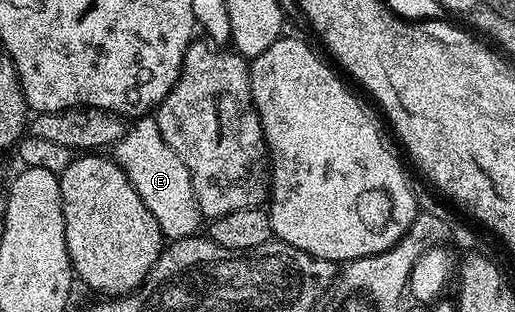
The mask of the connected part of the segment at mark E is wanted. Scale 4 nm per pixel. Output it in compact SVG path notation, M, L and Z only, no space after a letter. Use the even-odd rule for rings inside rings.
M139 117L135 123L126 128L123 136L113 148L113 158L118 163L125 177L137 189L137 197L145 201L145 209L153 213L157 225L161 229L164 240L190 239L195 231L204 226L205 216L199 211L197 197L193 193L193 181L189 177L189 169L173 149L161 137L161 129L154 118Z

